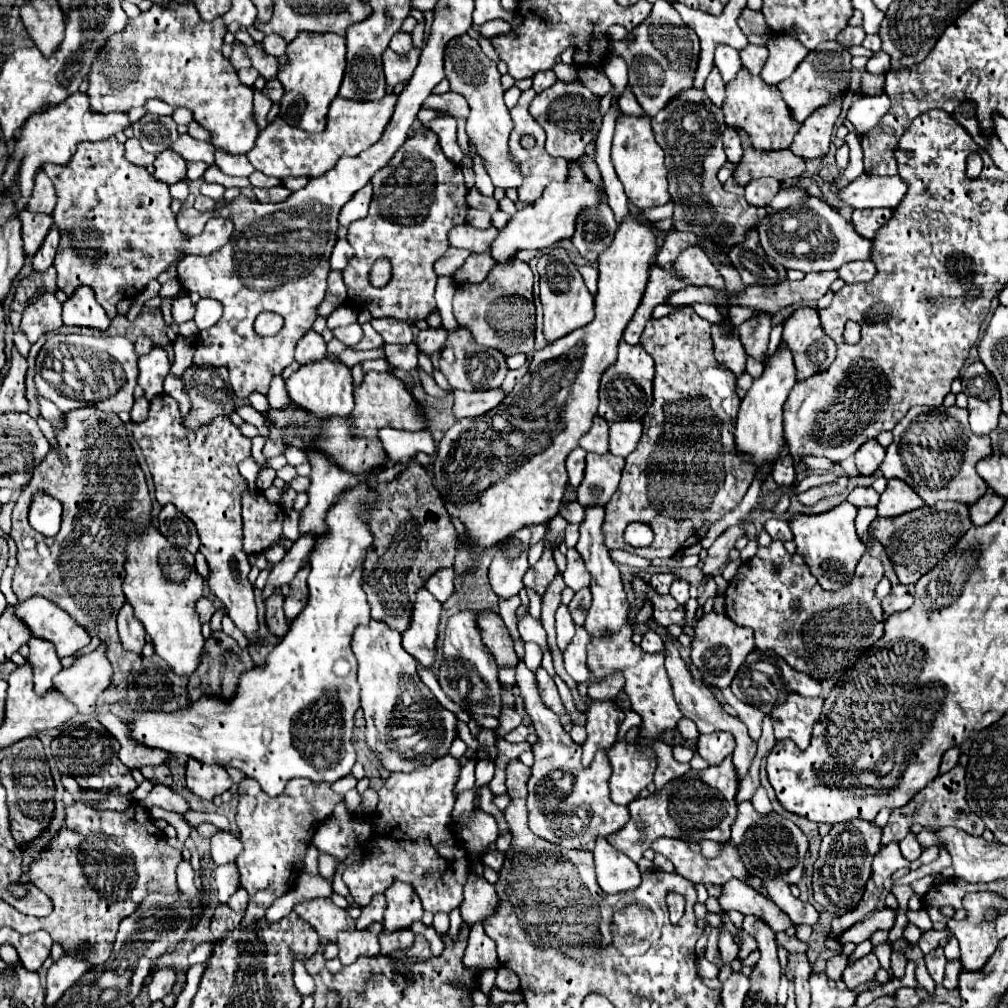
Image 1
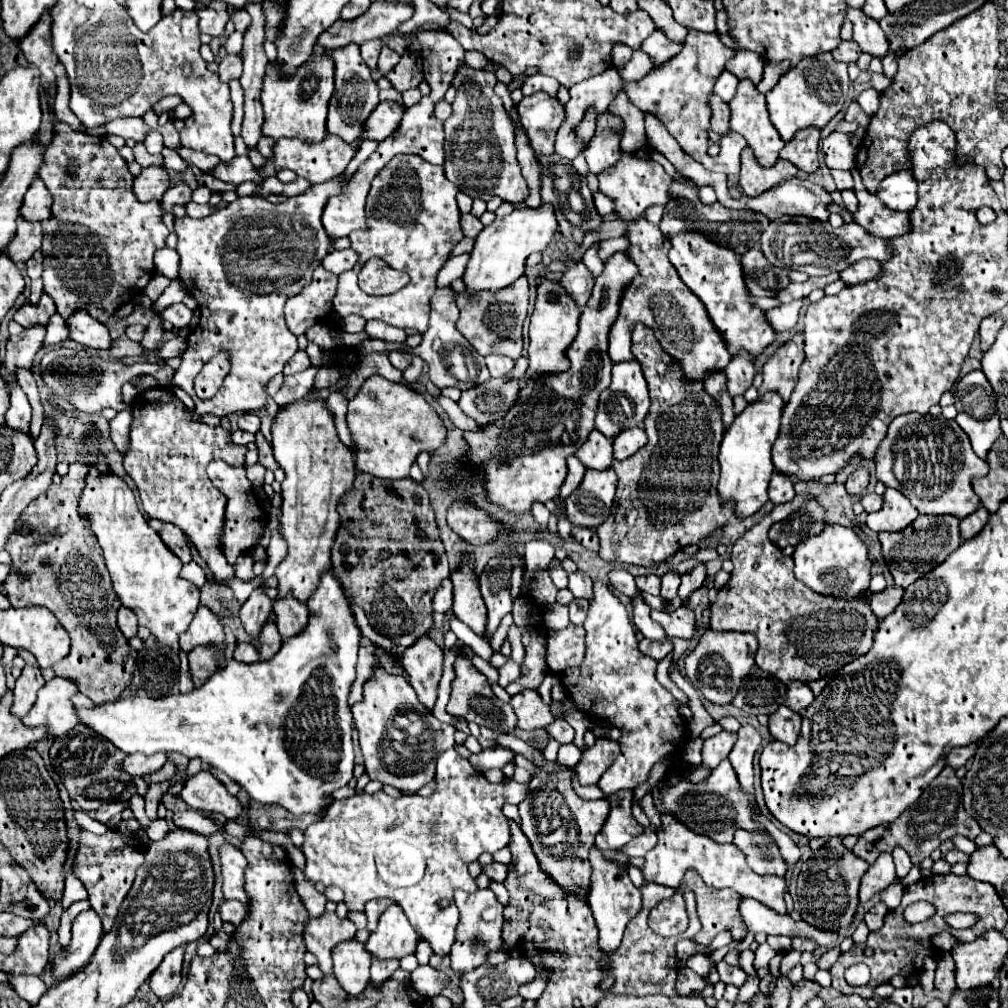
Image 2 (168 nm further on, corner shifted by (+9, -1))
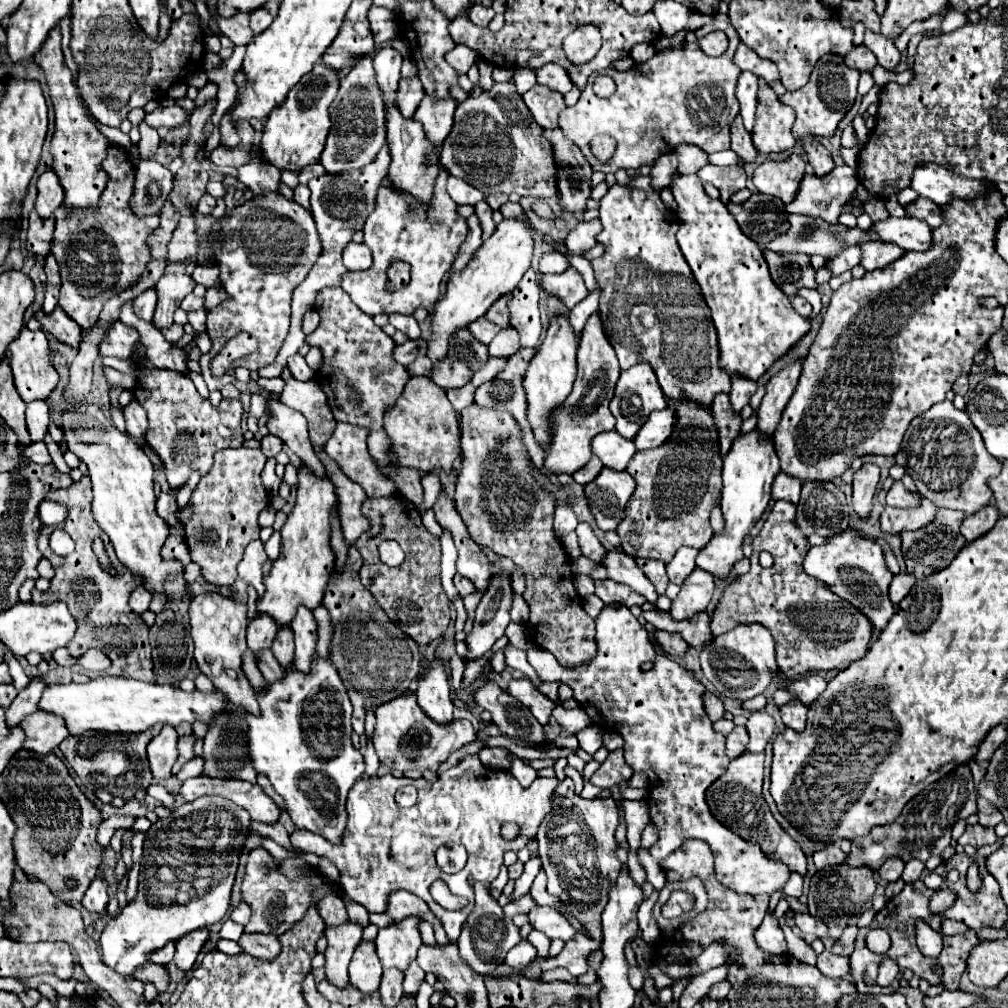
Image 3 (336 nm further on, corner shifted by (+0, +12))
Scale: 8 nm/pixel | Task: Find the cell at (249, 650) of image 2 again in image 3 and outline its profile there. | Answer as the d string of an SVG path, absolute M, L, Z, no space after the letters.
M262 650L262 652L258 652L256 660L258 660L258 668L260 668L260 672L264 674L266 680L276 682L276 680L280 680L280 678L284 676L282 666L278 664L278 660L274 658L274 654L272 654L270 650Z

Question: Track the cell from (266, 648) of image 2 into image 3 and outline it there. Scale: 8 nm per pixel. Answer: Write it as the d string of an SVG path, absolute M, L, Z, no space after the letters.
M290 628L278 630L274 644L272 644L272 652L282 668L290 668L290 664L294 660L294 636L292 636Z

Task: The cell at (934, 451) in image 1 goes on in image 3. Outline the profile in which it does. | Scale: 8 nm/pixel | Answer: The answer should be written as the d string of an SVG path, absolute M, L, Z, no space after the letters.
M948 402L934 410L930 408L926 418L924 414L914 418L906 430L902 448L896 454L896 462L906 468L924 498L940 508L960 510L966 516L972 516L990 504L992 492L986 482L990 476L998 476L1002 468L1002 464L986 452L982 436L978 436L968 414L956 408L952 410Z

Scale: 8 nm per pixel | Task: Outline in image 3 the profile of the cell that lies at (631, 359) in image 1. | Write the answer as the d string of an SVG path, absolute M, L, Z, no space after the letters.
M646 362L636 364L634 368L628 368L626 372L620 374L620 380L616 384L614 400L610 402L610 410L616 418L616 432L620 436L624 436L628 440L634 440L638 430L642 428L646 418L650 416L650 412L664 410L664 408L666 408L666 400L662 396L662 388L658 388L658 380L654 376L654 370L650 370L650 366Z

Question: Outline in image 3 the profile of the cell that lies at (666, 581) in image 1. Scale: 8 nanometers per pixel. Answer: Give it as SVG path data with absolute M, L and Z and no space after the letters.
M636 560L636 564L646 574L646 578L654 584L656 592L662 596L666 592L666 586L668 586L668 576L666 576L664 564L658 560Z

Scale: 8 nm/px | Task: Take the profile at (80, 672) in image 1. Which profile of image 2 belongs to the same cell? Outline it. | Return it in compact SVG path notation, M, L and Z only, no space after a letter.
M53 677L47 681L33 705L33 709L23 717L23 723L29 727L47 725L47 735L61 737L67 735L77 723L77 707L71 703L71 697L77 695L77 683L67 677Z

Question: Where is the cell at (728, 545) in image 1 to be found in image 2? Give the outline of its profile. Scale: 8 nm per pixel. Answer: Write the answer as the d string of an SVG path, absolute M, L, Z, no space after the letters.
M699 563L697 567L693 567L689 573L685 573L685 575L681 577L679 597L681 597L683 601L689 597L691 591L695 591L695 589L699 589L699 587L703 585L703 581L705 581L705 571L707 571L707 567L705 567L703 563Z

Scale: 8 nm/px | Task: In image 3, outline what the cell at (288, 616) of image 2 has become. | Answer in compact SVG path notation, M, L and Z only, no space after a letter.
M298 608L298 616L290 624L294 638L296 638L296 658L294 668L298 672L310 672L310 664L314 660L316 642L318 642L318 624L312 612L306 612L306 608Z

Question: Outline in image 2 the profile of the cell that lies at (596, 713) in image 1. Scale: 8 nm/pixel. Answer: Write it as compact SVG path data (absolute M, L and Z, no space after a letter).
M597 737L593 747L585 747L581 753L581 761L575 765L575 773L581 785L597 785L601 773L613 763L617 757L619 743L615 739Z

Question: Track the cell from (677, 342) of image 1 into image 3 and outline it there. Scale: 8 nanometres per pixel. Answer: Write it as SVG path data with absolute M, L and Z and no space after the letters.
M674 404L678 414L678 424L674 428L674 436L662 446L654 450L636 452L628 464L628 472L634 476L638 488L626 506L626 520L618 526L618 536L622 538L624 552L632 558L654 558L664 564L672 560L680 546L690 546L702 550L710 538L714 536L708 516L710 510L720 500L722 490L722 458L718 456L718 434L714 428L712 412L702 412L702 408L690 408L690 404Z

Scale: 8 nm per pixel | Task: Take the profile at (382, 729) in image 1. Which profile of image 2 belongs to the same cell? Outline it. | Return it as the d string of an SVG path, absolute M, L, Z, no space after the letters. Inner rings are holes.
M379 661L375 665L377 667L373 667L369 681L365 681L363 685L363 699L351 707L355 717L355 727L359 731L359 747L365 757L365 771L373 781L381 781L383 785L391 785L407 793L415 793L433 779L437 757L455 745L453 739L455 727L435 719L433 713L419 701L415 689L405 681L403 675L391 675L385 667L381 667ZM403 709L412 709L425 719L425 723L431 729L429 739L417 745L391 739L391 735L387 733L387 723L391 723L391 717Z

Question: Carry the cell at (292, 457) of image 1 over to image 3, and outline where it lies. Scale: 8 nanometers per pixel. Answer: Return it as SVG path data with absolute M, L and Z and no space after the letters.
M272 434L264 436L264 454L268 458L276 456L280 450L282 450L282 440L278 440L278 436L272 436Z

